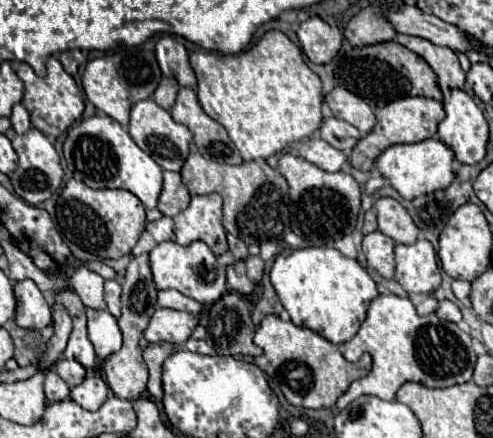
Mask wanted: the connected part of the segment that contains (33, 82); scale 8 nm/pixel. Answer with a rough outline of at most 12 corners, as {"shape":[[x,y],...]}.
{"shape":[[54,56],[38,78],[16,64],[32,126],[54,140],[84,112],[84,92]]}

